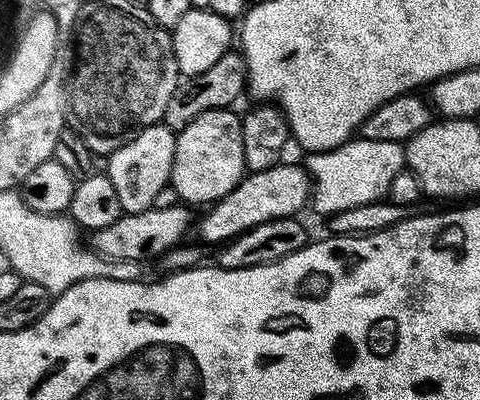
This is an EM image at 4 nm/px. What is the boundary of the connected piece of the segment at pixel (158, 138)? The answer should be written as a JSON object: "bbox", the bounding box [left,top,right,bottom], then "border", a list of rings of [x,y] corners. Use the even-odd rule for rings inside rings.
{"bbox":[105,122,176,213],"border":[[[160,122],[141,130],[141,134],[106,157],[105,175],[117,189],[117,199],[120,200],[124,213],[144,212],[155,207],[158,192],[171,182],[175,137],[176,133]]]}

